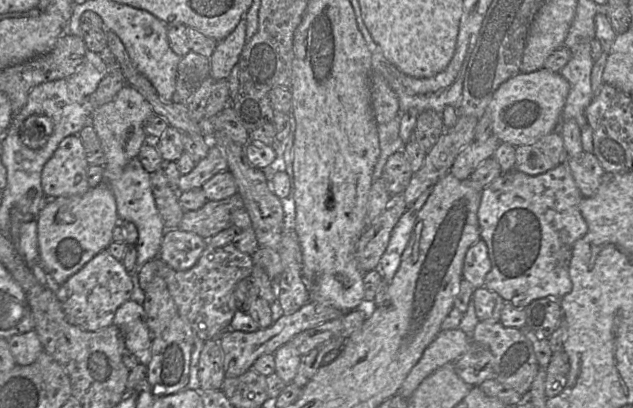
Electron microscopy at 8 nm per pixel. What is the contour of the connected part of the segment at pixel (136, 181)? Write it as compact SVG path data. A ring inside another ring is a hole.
M135 157L126 165L122 175L110 182L110 188L116 201L119 222L132 222L138 230L138 240L136 243L137 260L134 271L130 273L133 281L131 300L141 305L143 305L145 293L139 285L138 273L147 262L159 258L162 239L167 230L156 207L150 179L151 175L145 171L139 159Z

